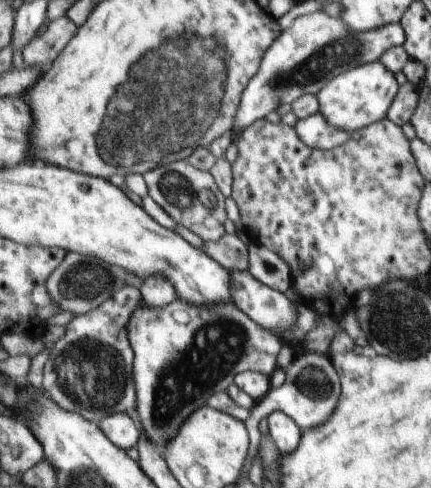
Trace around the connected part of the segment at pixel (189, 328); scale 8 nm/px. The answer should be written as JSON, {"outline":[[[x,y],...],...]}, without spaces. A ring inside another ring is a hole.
{"outline":[[[182,297],[165,307],[153,307],[142,301],[132,313],[129,336],[135,349],[135,387],[139,403],[137,404],[138,422],[149,434],[163,454],[167,446],[177,435],[187,418],[207,404],[212,395],[226,392],[235,382],[237,374],[256,371],[269,377],[275,370],[276,354],[282,348],[283,341],[269,328],[262,328],[252,320],[248,313],[236,306],[236,303],[216,303],[195,305]]]}

